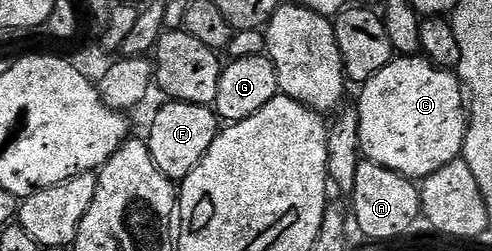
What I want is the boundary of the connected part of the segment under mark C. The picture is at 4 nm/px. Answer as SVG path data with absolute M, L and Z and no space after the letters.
M396 55L389 65L378 71L378 75L363 82L361 89L364 90L360 93L360 106L355 106L354 112L358 115L359 152L367 160L403 177L423 179L463 154L464 136L468 130L466 93L453 70L433 65L423 55Z

